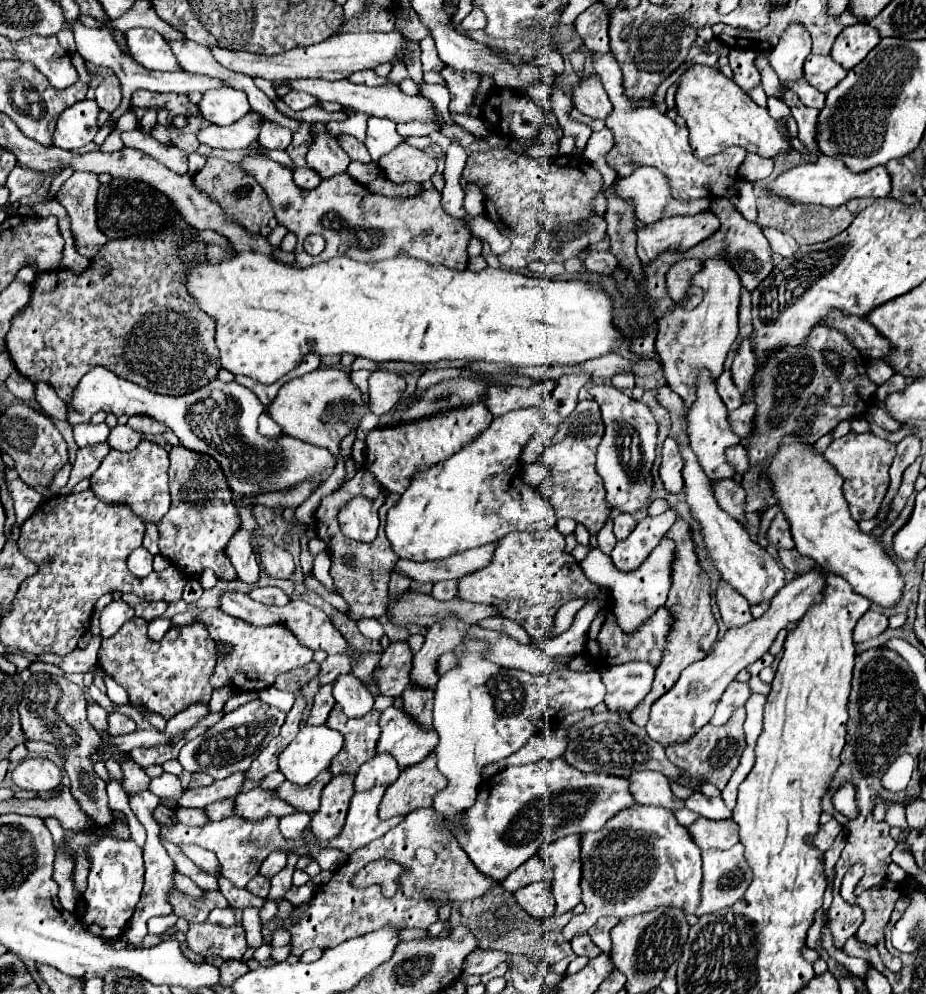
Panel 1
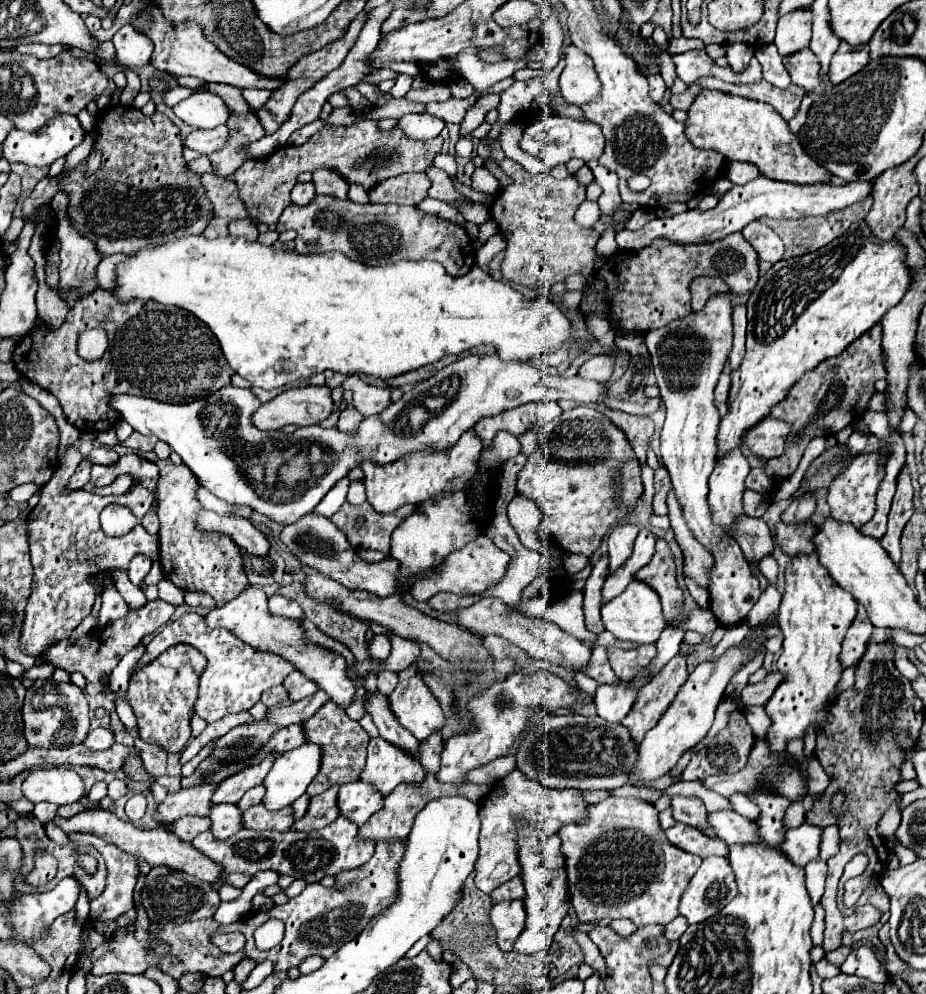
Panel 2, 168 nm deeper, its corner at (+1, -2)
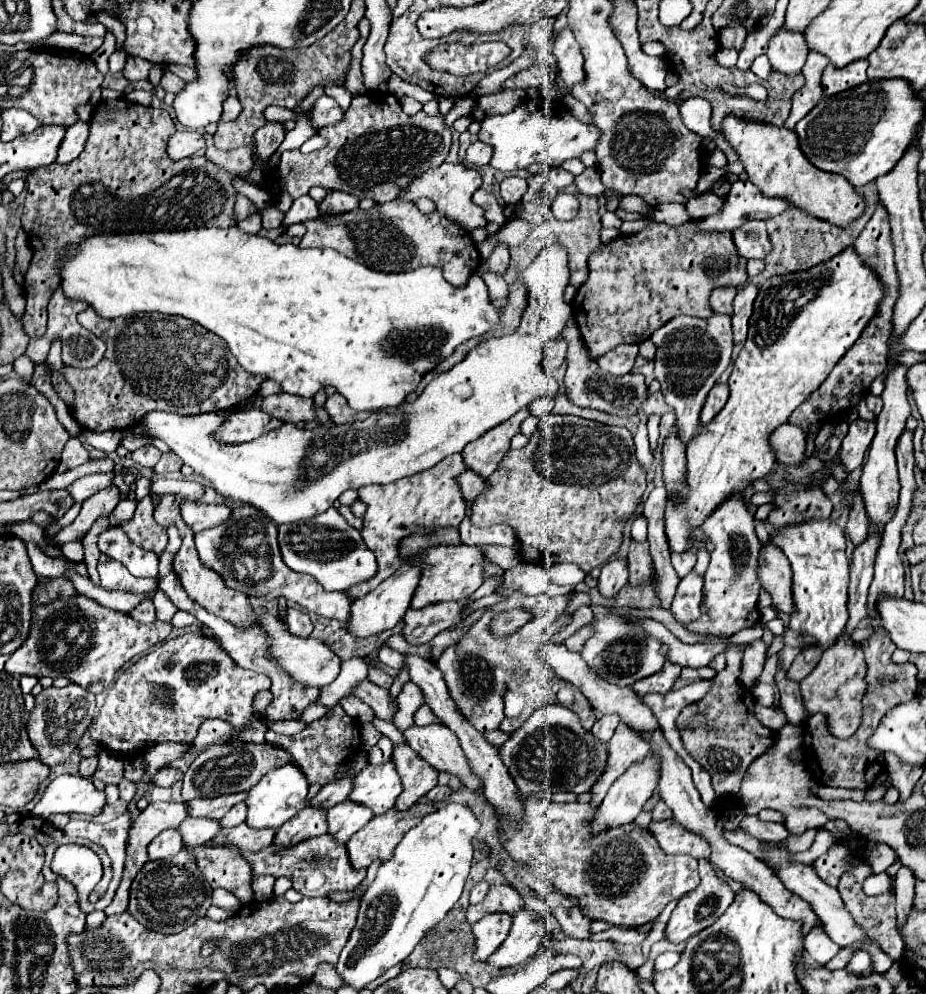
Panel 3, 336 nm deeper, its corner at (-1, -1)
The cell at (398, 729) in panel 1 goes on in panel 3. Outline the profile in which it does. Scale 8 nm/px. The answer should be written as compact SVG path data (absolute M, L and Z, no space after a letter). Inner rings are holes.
M387 761L377 767L369 765L361 769L353 779L353 789L347 795L347 799L369 807L373 815L379 817L395 805L399 793L401 793L401 779L397 779L395 765Z

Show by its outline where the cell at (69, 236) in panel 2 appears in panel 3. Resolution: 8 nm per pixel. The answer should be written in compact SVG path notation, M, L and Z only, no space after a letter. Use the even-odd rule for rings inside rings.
M57 289L49 301L47 313L49 313L49 323L47 323L47 331L41 339L37 341L29 341L29 347L25 351L25 355L35 363L45 363L47 355L49 355L49 347L53 341L61 341L61 359L65 365L69 367L79 367L79 369L87 369L93 367L101 361L103 353L105 353L105 345L101 343L101 339L97 339L91 331L85 331L79 323L77 323L77 315L85 309L85 303L69 303L65 301L65 295L61 295L61 289Z

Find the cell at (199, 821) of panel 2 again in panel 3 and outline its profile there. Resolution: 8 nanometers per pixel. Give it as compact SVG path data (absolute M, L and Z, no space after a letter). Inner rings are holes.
M169 829L169 831L163 831L161 835L157 835L149 847L147 847L147 855L151 861L157 861L157 859L167 859L167 857L173 857L177 851L181 851L183 843L181 843L181 835L177 835L177 829Z

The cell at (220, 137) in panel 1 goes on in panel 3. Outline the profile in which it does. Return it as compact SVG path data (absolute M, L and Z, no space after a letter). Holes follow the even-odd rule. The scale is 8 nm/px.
M177 131L167 143L167 155L175 161L191 157L205 147L205 139L199 131Z

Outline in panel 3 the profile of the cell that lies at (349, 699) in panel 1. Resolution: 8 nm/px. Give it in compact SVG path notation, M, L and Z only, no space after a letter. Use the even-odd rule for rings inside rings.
M269 613L259 617L259 627L263 627L267 631L267 635L269 635L273 657L299 683L307 683L311 687L325 687L325 685L315 685L315 683L327 683L329 685L339 675L341 659L337 659L337 655L333 655L333 651L329 647L325 647L325 643L321 643L319 639L313 639L313 637L309 637L309 639L295 639L295 635L291 635L287 631L283 621L273 617L273 615L269 615Z

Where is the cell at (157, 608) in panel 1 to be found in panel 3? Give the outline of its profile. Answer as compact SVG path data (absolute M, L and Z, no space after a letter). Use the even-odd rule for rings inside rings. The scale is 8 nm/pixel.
M75 595L71 599L53 599L47 605L33 605L29 637L9 657L9 661L5 663L5 671L9 675L33 675L33 677L51 677L51 679L57 679L61 675L91 693L101 693L111 685L117 671L127 661L131 661L135 655L141 655L141 653L153 649L155 645L167 641L167 635L171 633L173 627L171 627L171 623L163 623L163 621L153 621L149 625L143 625L125 615L117 615L113 621L113 629L121 637L107 637L107 607L101 607L99 603L95 603L93 599L89 599L85 595Z

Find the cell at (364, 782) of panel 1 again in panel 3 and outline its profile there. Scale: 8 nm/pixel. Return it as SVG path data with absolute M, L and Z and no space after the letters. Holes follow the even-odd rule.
M343 801L327 811L327 833L337 841L345 843L353 833L363 829L373 815L369 815L367 807L357 807L355 803Z

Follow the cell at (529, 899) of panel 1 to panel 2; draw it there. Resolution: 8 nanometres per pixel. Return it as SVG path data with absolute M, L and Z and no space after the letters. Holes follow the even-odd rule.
M507 900L499 902L491 908L491 924L497 930L497 944L499 948L511 950L515 940L519 938L519 932L523 932L527 920L525 904L521 900Z

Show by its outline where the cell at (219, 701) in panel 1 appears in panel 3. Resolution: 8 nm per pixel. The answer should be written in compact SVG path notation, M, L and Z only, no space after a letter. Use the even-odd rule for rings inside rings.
M161 743L152 746L146 751L144 759L146 764L146 773L141 779L141 787L137 792L136 797L143 797L148 783L151 782L151 777L161 768L168 763L182 758L186 751L189 749L188 745L183 743Z

